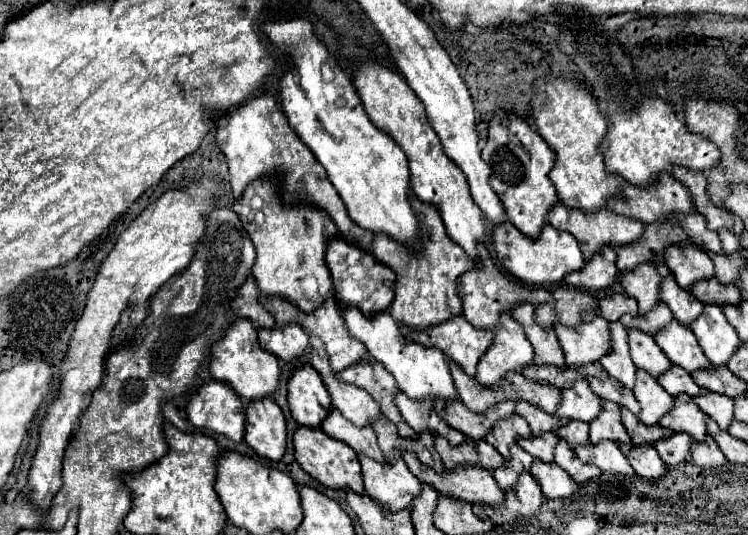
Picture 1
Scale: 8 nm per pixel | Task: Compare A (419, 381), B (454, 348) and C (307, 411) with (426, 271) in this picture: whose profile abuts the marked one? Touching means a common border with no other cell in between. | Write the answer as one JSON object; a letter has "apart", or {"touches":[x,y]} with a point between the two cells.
{"A":{"touches":[393,317]},"B":{"touches":[429,326]},"C":"apart"}

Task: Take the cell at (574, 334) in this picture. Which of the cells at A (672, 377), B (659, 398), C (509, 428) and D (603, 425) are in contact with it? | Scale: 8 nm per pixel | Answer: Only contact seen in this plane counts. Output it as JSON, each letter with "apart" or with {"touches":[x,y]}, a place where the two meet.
{"A":"apart","B":"apart","C":"apart","D":"apart"}

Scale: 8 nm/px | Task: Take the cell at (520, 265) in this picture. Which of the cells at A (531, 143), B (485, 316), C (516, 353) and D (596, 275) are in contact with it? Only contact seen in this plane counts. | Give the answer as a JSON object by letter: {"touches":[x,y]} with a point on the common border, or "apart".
{"A":{"touches":[523,232]},"B":{"touches":[522,281]},"C":"apart","D":{"touches":[572,270]}}

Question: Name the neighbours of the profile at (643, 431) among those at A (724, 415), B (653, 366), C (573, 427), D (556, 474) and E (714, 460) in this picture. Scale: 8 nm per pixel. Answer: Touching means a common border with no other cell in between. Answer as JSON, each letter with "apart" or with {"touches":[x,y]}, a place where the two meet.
{"A":"apart","B":"apart","C":"apart","D":"apart","E":"apart"}

